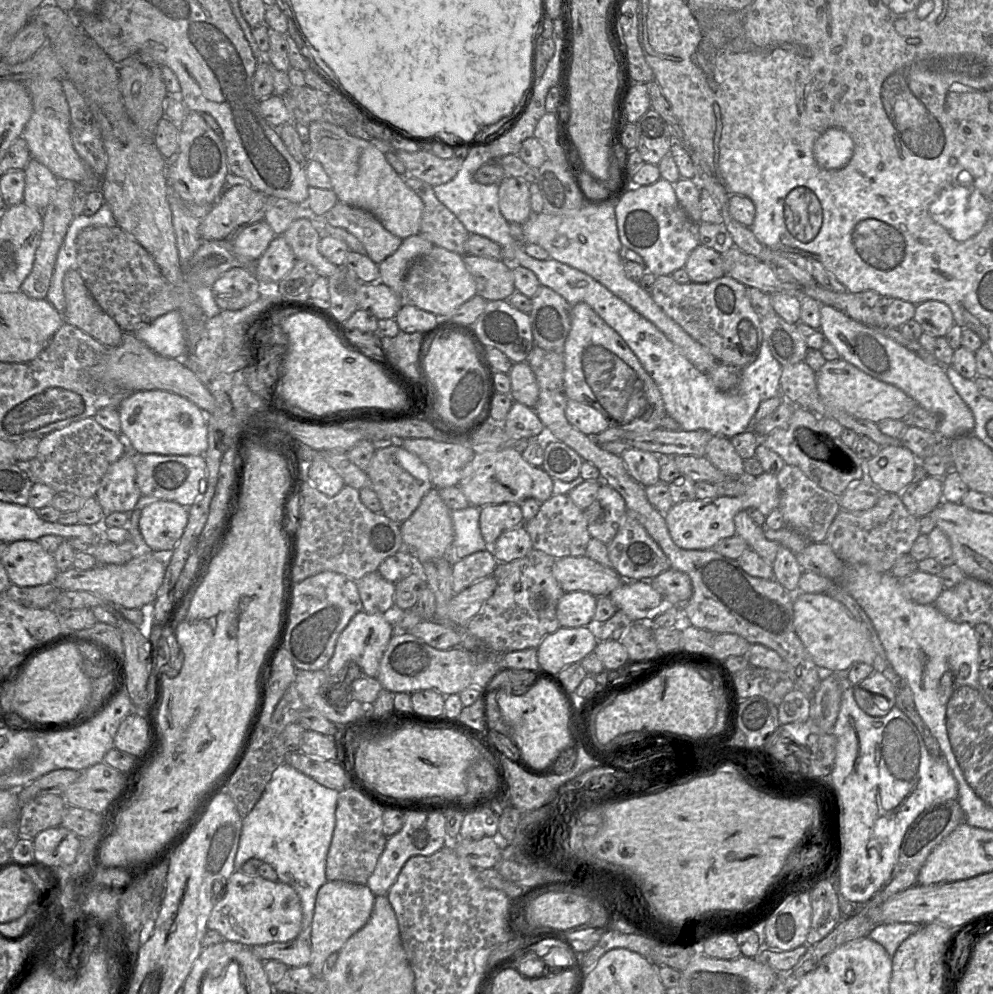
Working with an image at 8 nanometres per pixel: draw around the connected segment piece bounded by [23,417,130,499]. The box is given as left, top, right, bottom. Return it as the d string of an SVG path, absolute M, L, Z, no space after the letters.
M90 417L44 435L37 455L23 465L33 483L43 483L55 492L66 491L88 499L95 497L108 468L128 449L128 444Z

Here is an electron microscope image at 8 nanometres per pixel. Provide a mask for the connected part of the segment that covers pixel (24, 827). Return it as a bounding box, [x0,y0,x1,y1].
[19,794,67,839]

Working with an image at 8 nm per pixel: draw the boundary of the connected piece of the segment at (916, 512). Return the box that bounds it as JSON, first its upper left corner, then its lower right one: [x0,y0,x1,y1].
[900,476,943,519]

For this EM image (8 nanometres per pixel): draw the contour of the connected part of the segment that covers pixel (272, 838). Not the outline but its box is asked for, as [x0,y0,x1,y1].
[235,763,339,943]

